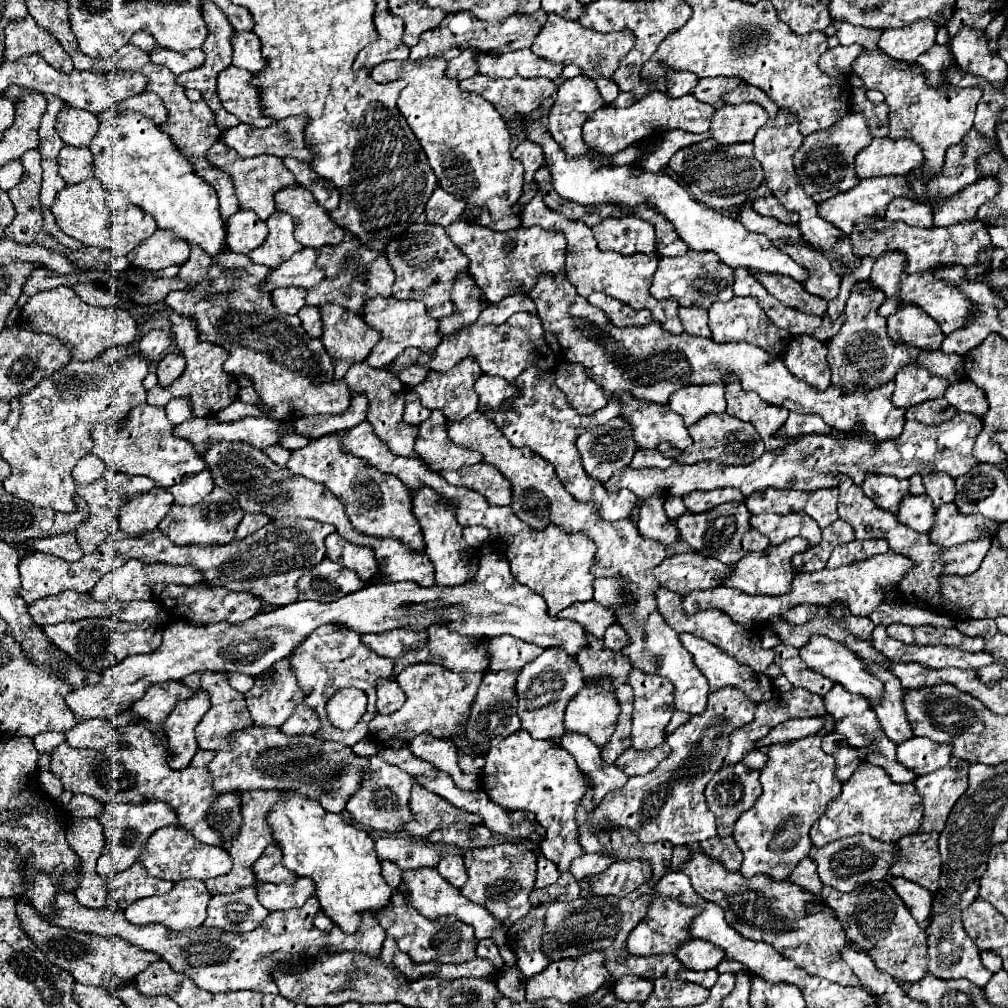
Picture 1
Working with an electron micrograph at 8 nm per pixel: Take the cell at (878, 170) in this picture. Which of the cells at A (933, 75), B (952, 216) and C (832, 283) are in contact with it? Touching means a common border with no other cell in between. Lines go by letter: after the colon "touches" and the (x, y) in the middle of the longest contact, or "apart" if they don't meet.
A: apart
B: apart
C: apart

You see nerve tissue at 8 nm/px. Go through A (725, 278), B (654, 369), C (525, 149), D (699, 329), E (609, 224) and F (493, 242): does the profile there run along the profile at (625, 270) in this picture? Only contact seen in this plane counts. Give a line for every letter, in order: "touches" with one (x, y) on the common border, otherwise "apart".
A: touches (651, 285)
B: touches (666, 330)
C: touches (527, 203)
D: touches (680, 320)
E: touches (615, 251)
F: touches (563, 236)

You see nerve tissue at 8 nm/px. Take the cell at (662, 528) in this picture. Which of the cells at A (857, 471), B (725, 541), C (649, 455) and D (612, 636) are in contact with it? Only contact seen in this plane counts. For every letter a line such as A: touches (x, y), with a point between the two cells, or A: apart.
A: touches (654, 494)
B: touches (677, 530)
C: apart
D: apart

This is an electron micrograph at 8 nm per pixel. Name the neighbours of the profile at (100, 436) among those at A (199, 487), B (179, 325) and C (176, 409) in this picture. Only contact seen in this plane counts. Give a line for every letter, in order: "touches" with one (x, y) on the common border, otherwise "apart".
A: touches (185, 475)
B: touches (155, 405)
C: touches (168, 418)

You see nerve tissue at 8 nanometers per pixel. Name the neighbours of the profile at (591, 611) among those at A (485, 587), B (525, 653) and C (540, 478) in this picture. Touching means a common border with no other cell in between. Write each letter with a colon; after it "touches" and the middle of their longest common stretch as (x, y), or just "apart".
A: touches (573, 620)
B: apart
C: touches (607, 608)

